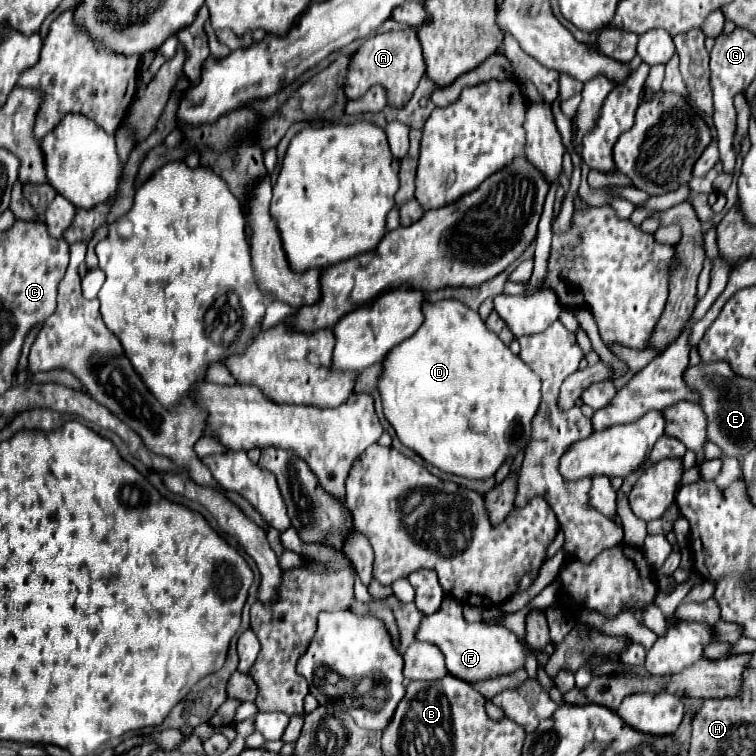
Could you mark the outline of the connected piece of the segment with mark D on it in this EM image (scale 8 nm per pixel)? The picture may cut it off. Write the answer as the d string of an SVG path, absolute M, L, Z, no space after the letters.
M459 301L425 303L423 305L423 315L425 315L425 323L419 327L419 331L415 335L411 335L409 339L405 339L403 343L399 343L397 347L393 347L391 353L383 361L385 371L383 371L381 381L379 381L379 391L381 391L381 399L383 399L385 419L391 423L391 427L395 429L399 441L405 447L415 451L427 463L435 465L439 471L445 471L445 473L451 473L451 475L459 475L459 477L467 477L467 479L489 479L489 477L493 477L497 473L497 469L507 459L515 459L517 453L527 447L527 439L531 439L531 421L533 421L533 417L535 417L535 413L539 409L539 403L541 403L539 377L517 355L513 355L509 351L509 347L495 333L491 333L485 327L485 323L481 321L479 313L469 309L467 305L463 305Z

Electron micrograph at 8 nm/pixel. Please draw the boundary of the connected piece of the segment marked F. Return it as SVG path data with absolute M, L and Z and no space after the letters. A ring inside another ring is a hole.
M445 599L441 611L425 615L415 631L417 641L433 643L441 649L451 675L463 681L479 681L503 673L513 673L525 665L525 655L535 655L527 645L519 645L513 631L501 625L487 627L485 623L467 623L461 615L461 605L455 599Z

